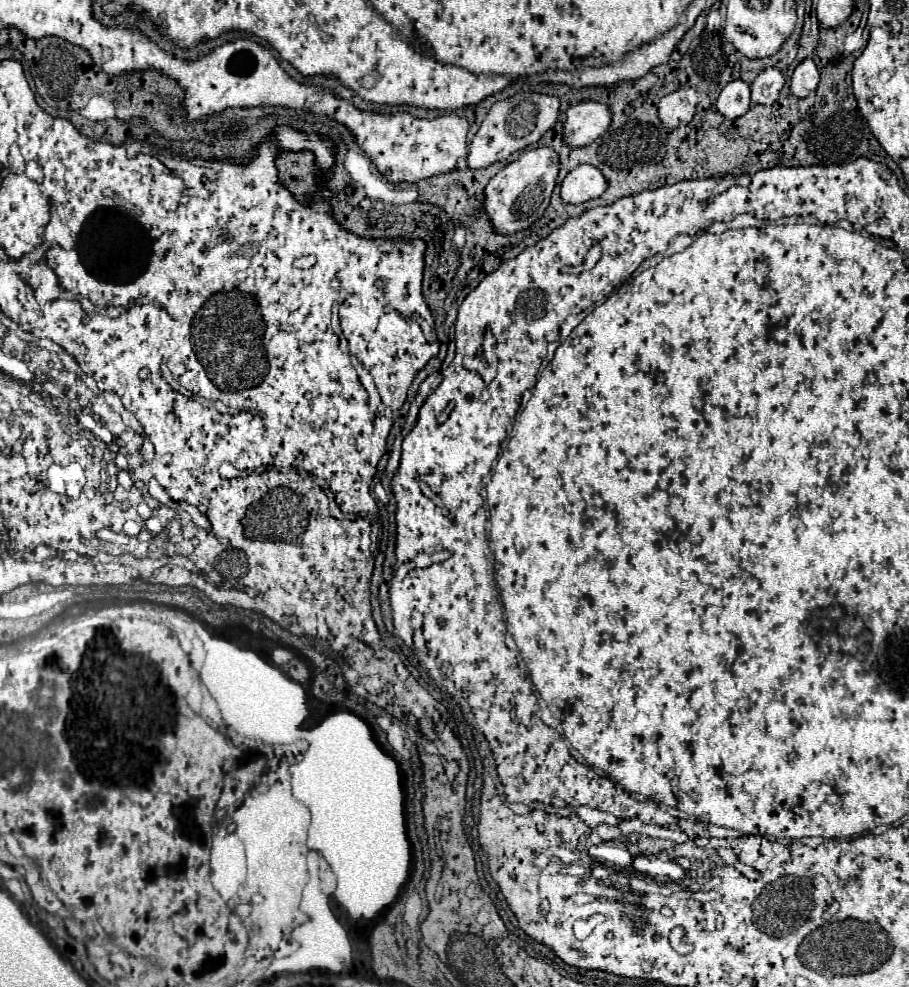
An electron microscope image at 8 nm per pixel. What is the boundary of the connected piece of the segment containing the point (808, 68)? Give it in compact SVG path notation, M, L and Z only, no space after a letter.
M806 58L796 66L792 74L790 92L796 98L806 98L812 90L816 90L816 86L818 86L818 68L812 58Z

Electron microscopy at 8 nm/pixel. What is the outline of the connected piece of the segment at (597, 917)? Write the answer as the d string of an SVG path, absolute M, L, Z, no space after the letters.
M595 914L590 916L586 920L577 920L572 925L572 930L576 940L584 940L588 938L596 926L602 926L602 922L606 920L606 917L603 914Z

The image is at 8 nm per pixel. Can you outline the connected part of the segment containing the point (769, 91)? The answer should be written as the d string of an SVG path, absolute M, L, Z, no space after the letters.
M766 68L752 84L752 102L754 104L774 104L784 86L784 76L776 68Z

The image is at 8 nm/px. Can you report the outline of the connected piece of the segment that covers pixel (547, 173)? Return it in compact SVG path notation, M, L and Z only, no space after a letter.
M552 148L526 150L516 162L506 164L484 188L484 210L498 234L516 234L542 218L558 176L558 154Z

